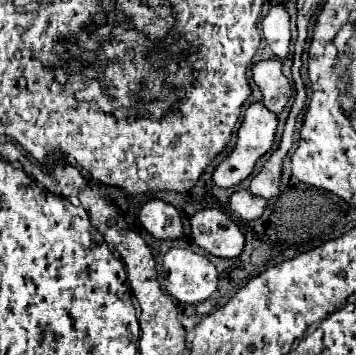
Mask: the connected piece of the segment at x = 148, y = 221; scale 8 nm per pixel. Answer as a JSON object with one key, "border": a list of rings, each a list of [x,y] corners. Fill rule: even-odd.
{"border":[[[161,199],[147,201],[139,211],[139,219],[141,219],[143,227],[155,239],[175,241],[175,239],[183,237],[183,225],[181,225],[179,211]]]}

